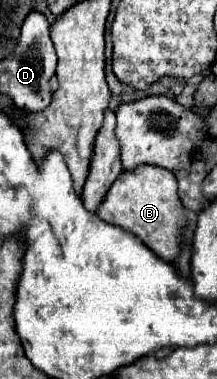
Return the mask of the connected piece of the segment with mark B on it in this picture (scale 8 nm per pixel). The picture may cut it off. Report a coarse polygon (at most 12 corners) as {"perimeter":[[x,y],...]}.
{"perimeter":[[123,171],[97,215],[167,263],[189,217],[175,175]]}

